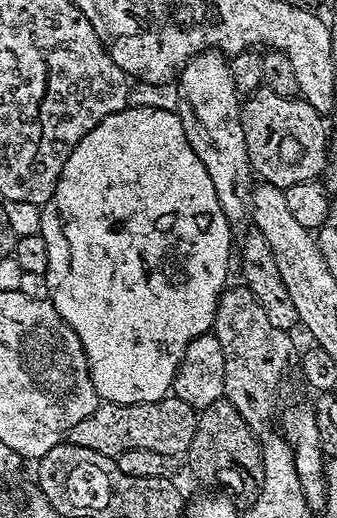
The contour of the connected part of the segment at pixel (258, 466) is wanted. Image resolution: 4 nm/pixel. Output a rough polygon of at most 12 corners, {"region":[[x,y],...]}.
{"region":[[229,400],[201,409],[186,453],[202,482],[263,475],[255,431]]}

